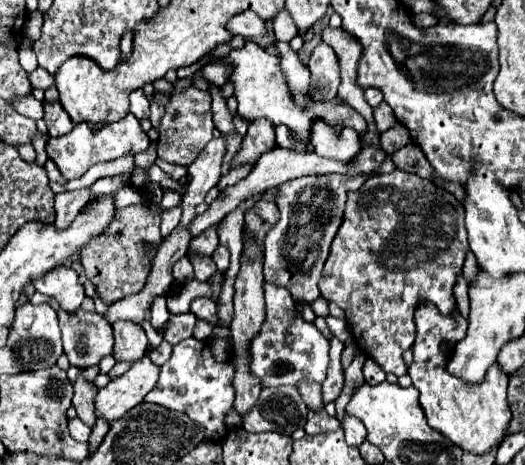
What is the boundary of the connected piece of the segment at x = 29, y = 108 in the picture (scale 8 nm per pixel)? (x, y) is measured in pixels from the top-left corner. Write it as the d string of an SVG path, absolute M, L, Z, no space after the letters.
M24 96L24 100L16 100L16 110L22 116L30 116L32 120L40 120L44 114L42 102L38 102L34 96Z

